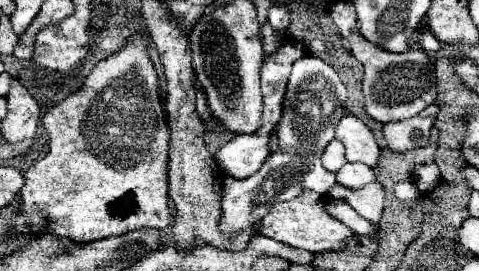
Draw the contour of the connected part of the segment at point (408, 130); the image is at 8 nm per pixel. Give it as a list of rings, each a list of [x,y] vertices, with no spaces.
[[[429,105],[419,115],[409,121],[395,121],[383,125],[383,137],[387,141],[387,149],[393,153],[405,153],[409,149],[417,149],[429,145],[429,131],[439,113],[439,105]]]

